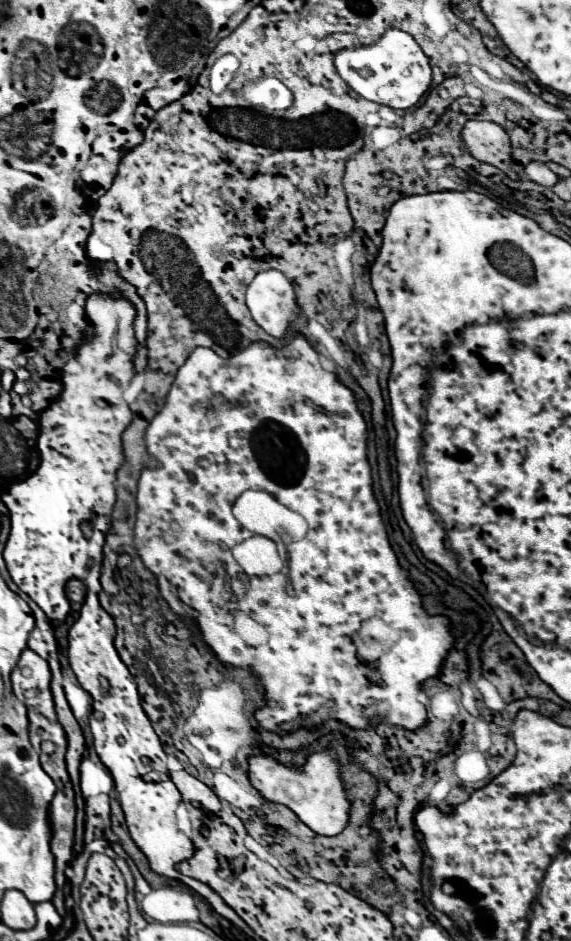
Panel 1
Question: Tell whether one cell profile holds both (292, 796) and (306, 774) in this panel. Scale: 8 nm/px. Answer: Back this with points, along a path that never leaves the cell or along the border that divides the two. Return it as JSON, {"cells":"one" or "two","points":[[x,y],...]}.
{"cells":"one","points":[[293,783]]}

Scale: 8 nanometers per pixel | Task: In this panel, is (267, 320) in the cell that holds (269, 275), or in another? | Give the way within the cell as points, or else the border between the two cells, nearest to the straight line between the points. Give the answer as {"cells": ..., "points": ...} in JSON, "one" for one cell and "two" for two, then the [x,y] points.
{"cells":"one","points":[[268,294]]}

